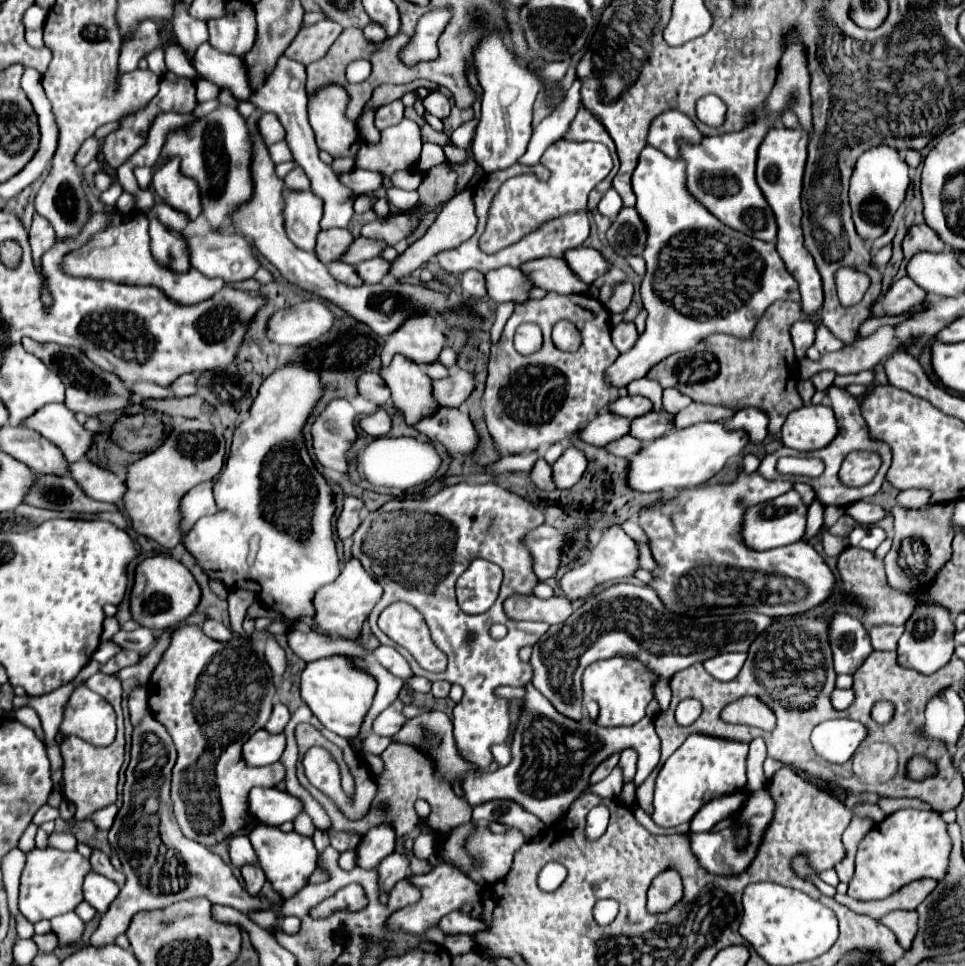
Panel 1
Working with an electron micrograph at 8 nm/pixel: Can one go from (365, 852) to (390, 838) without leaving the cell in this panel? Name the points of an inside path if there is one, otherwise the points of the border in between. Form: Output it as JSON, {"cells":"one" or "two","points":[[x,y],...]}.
{"cells":"one","points":[[378,839]]}

